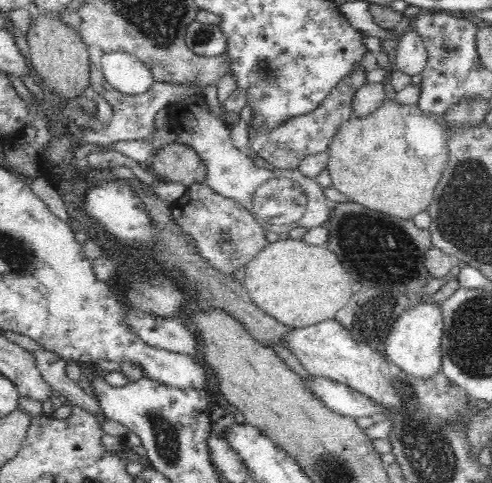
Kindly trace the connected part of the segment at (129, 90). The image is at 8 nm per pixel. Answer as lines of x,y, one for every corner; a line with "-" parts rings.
125,51
104,53
100,69
110,86
125,95
147,93
155,81
150,69

